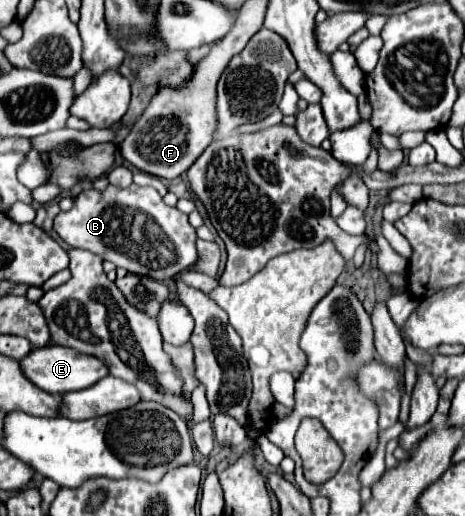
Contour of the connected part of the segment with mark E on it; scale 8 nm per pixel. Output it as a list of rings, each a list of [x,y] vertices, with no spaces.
[[[43,346],[43,348],[33,348],[21,362],[21,372],[27,376],[29,382],[33,382],[37,388],[51,392],[51,394],[65,394],[73,390],[85,390],[87,386],[93,386],[99,382],[103,376],[109,374],[107,366],[93,356],[79,354],[73,348],[65,346]]]

